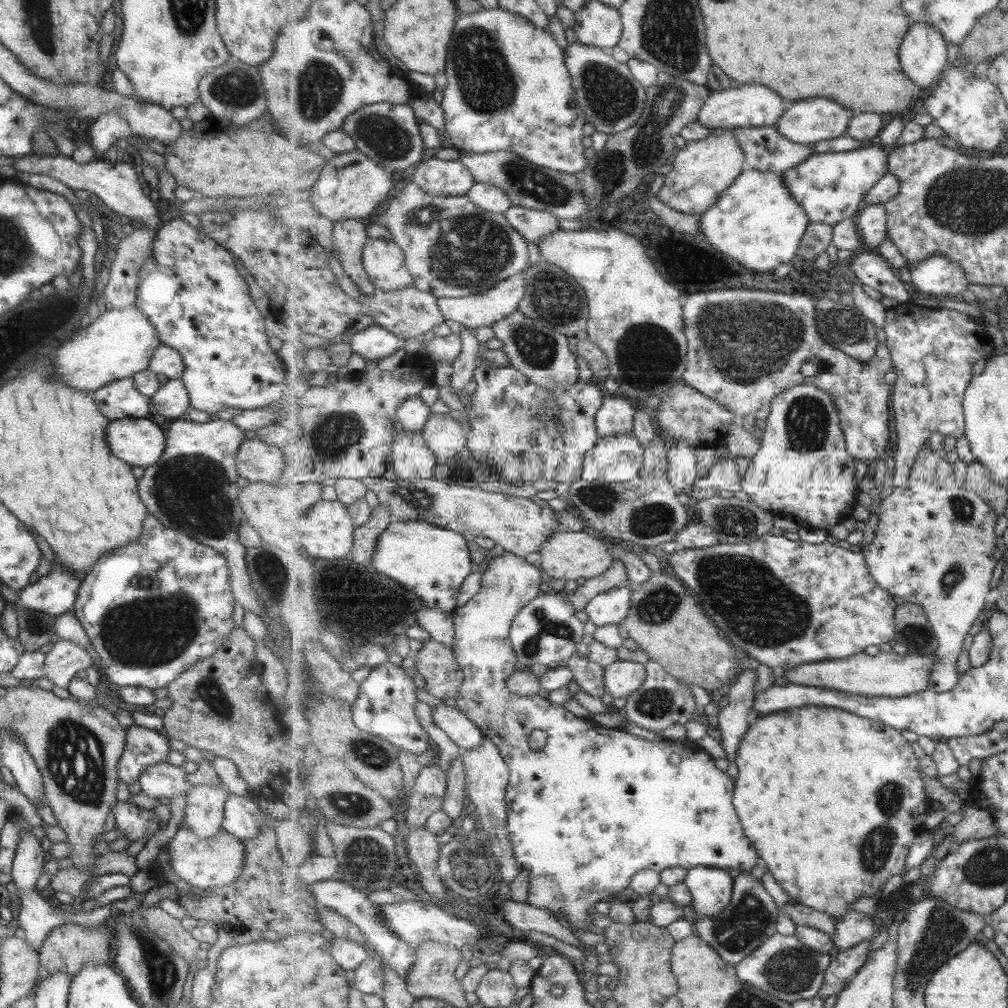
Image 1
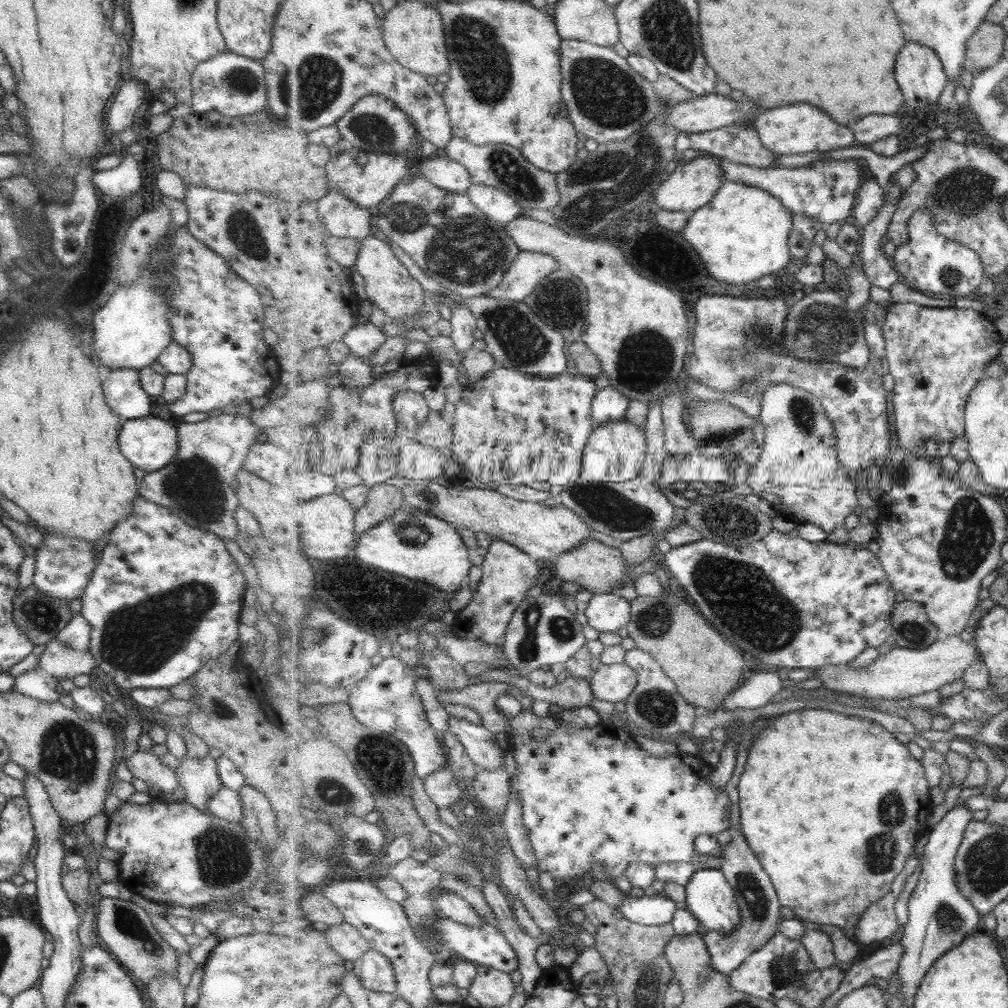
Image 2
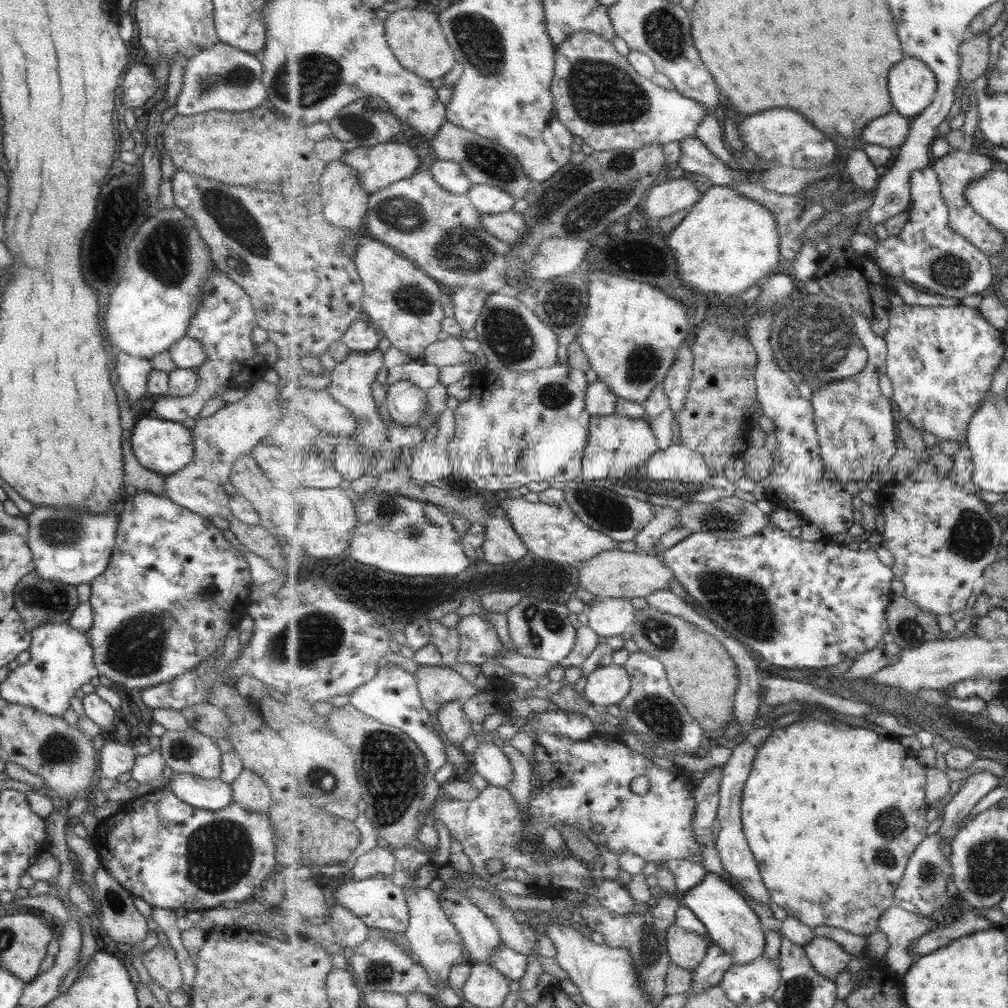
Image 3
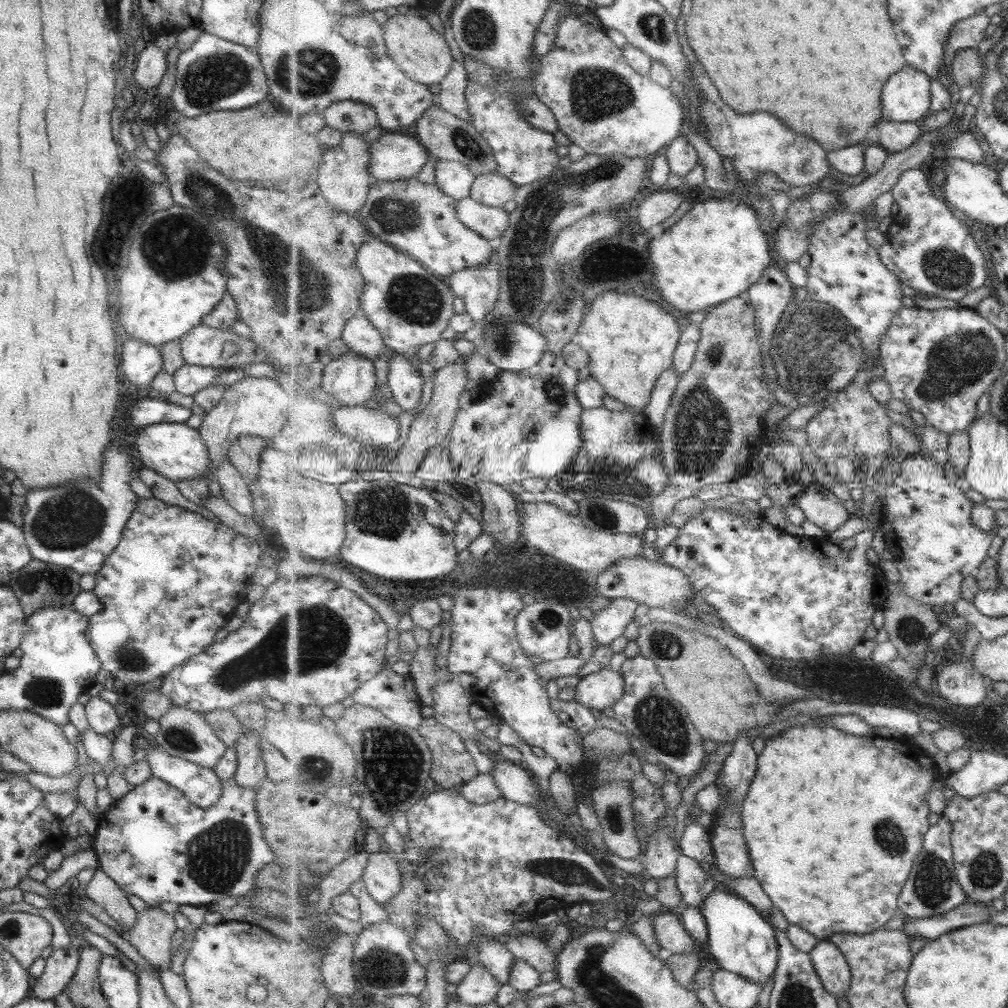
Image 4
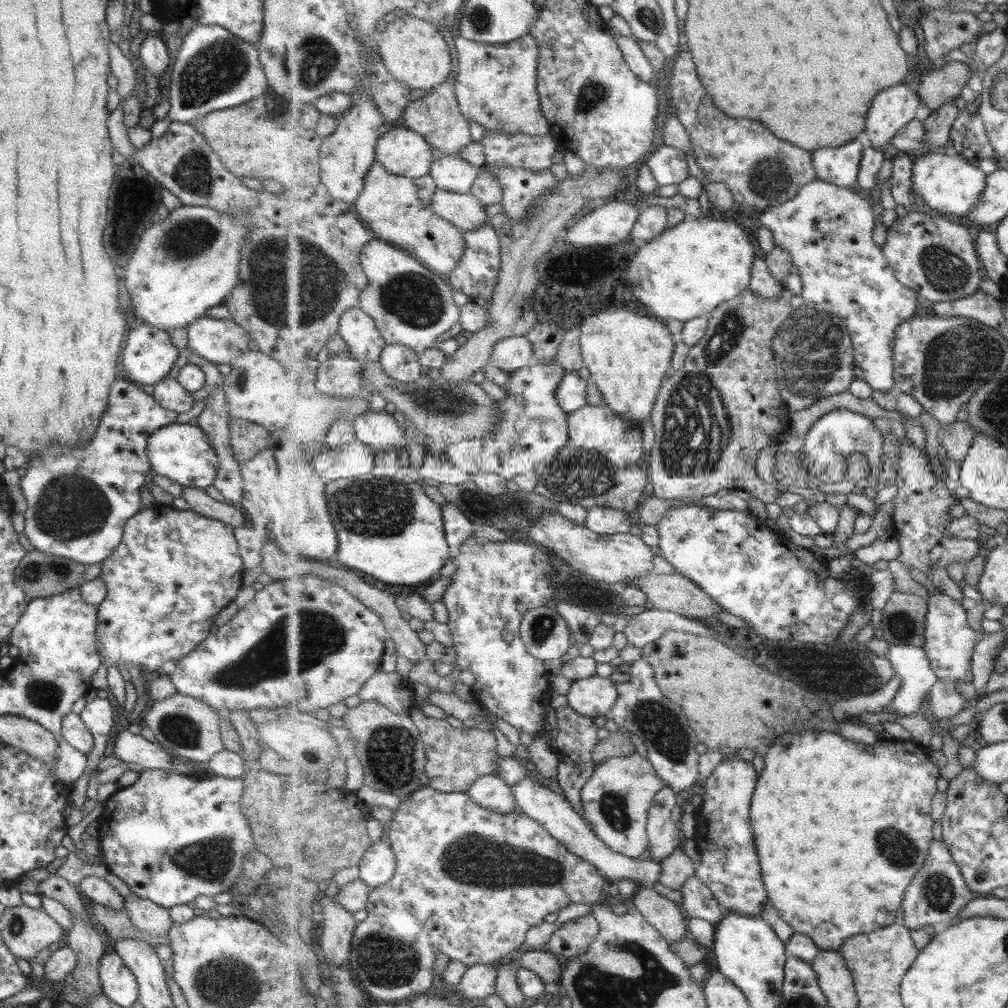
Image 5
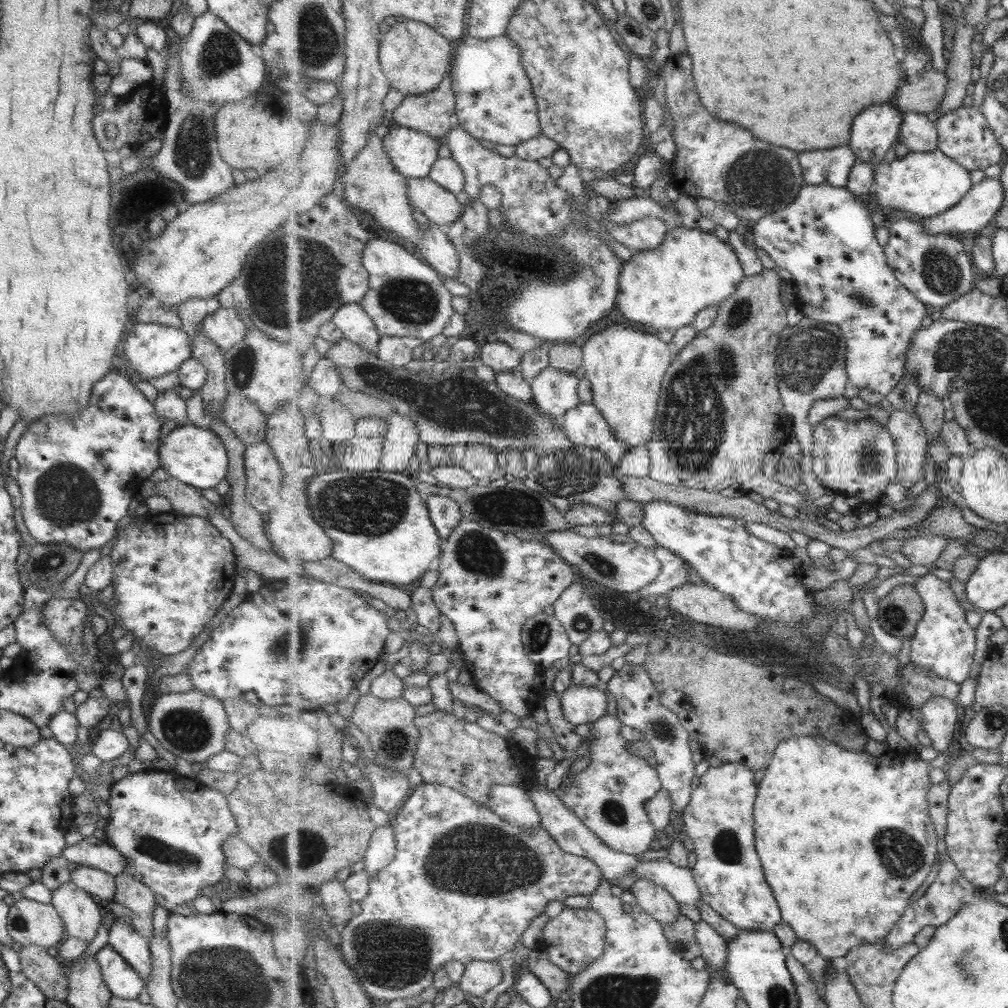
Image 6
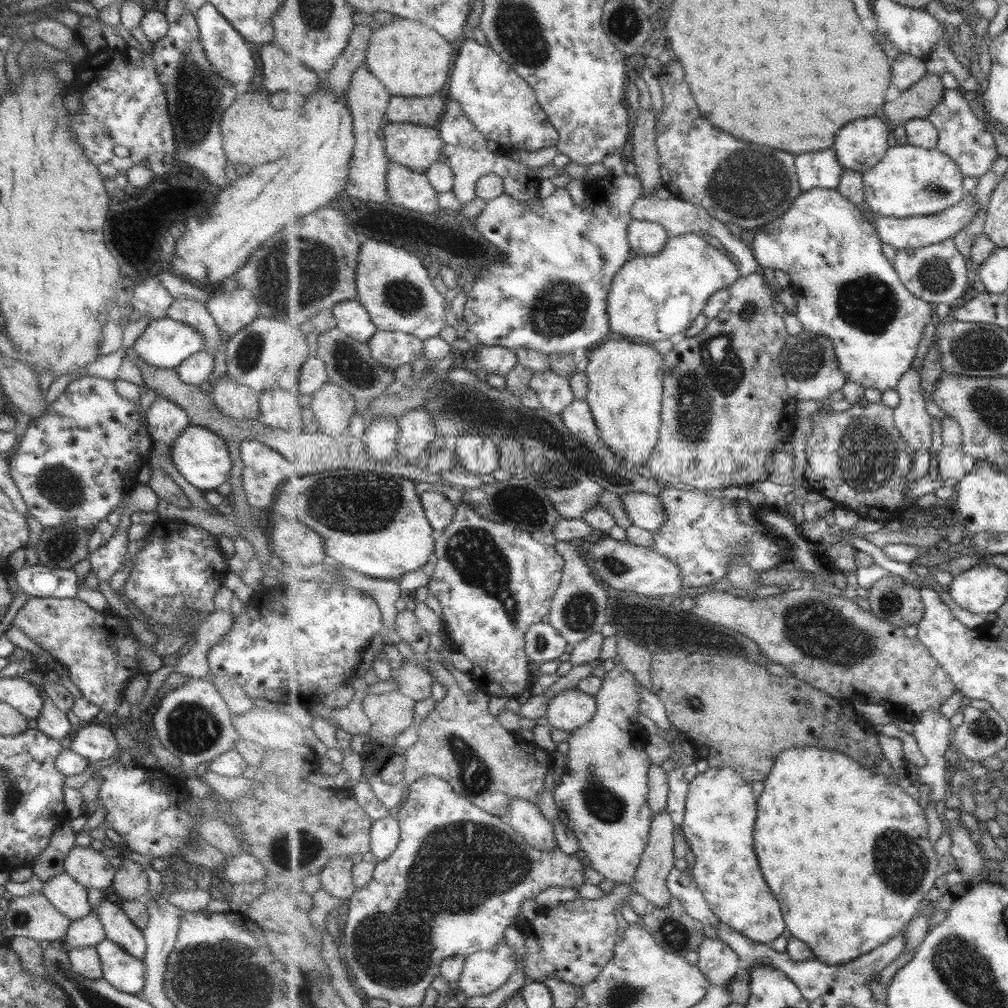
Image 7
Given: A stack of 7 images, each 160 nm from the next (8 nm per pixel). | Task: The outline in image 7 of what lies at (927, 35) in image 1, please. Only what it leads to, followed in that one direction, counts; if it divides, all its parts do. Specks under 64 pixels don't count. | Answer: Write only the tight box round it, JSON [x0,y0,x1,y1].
[835,111,889,171]

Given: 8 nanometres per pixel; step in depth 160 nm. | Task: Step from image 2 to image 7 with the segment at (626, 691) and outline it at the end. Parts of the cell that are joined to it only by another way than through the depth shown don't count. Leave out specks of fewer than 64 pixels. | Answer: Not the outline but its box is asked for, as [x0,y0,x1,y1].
[547,689,598,732]

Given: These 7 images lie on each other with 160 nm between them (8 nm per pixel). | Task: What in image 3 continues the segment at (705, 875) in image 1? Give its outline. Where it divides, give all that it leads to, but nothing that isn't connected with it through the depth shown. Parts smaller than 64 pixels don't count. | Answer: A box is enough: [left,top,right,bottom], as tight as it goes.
[680,872,767,964]

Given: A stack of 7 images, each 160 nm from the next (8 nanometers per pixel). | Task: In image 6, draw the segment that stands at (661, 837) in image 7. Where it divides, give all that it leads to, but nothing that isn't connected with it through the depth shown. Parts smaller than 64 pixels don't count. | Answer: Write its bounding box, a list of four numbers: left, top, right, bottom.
[631,877,679,926]

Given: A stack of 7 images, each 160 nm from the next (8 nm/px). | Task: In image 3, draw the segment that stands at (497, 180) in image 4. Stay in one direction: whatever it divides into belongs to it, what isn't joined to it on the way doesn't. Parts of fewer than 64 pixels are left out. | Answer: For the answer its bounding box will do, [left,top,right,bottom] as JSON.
[467,183,516,214]

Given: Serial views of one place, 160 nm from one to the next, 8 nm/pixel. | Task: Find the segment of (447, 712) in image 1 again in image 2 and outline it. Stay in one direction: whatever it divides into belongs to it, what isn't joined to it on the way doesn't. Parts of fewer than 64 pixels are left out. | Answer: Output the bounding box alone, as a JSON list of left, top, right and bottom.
[449,716,503,770]

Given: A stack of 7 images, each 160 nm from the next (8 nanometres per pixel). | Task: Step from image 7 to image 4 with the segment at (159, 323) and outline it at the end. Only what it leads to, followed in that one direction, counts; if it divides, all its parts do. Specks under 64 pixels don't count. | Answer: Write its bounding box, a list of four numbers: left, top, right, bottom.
[120,338,162,388]

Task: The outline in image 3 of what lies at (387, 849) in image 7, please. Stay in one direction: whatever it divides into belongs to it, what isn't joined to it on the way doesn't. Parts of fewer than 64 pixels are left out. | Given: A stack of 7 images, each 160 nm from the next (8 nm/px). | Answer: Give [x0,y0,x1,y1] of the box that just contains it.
[332,874,410,936]

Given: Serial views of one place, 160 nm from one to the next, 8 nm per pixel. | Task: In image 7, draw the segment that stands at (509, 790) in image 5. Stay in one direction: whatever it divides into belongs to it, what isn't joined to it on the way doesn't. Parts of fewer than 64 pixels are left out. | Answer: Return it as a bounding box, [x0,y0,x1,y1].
[502,798,558,853]

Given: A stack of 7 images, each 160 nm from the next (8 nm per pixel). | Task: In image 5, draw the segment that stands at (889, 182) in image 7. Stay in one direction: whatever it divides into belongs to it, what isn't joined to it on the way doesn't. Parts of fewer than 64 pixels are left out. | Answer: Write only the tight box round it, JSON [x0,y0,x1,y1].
[912,151,988,216]

